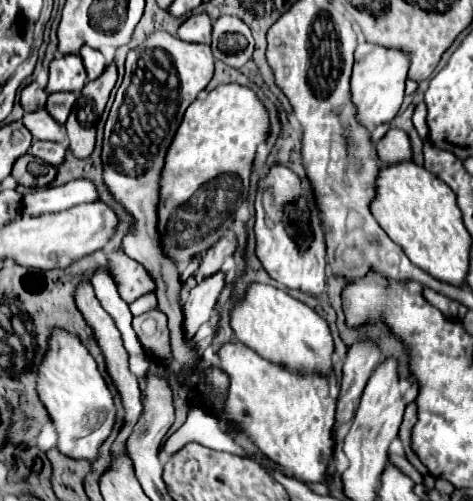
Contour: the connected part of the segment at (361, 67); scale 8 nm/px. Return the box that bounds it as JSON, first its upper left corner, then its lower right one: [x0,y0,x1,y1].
[350,42,410,130]

